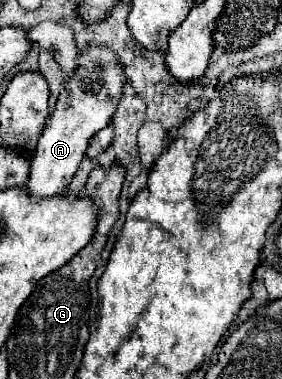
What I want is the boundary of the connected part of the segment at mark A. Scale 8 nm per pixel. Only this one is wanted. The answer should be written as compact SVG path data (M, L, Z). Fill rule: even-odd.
M89 47L87 51L77 55L75 63L77 63L75 75L71 79L65 79L61 95L57 99L57 107L47 117L47 125L31 157L27 191L29 197L35 201L57 197L69 187L81 159L85 157L89 139L111 121L115 113L115 105L123 93L123 81L125 81L123 67L119 65L115 53L109 51L107 47L101 49Z

